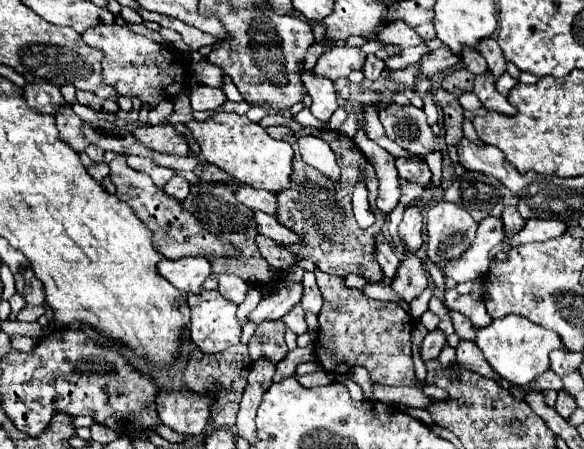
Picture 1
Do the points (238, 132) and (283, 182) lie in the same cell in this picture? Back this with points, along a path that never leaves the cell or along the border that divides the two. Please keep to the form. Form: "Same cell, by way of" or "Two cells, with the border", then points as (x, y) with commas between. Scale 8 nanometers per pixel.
Same cell, by way of (237, 133)

